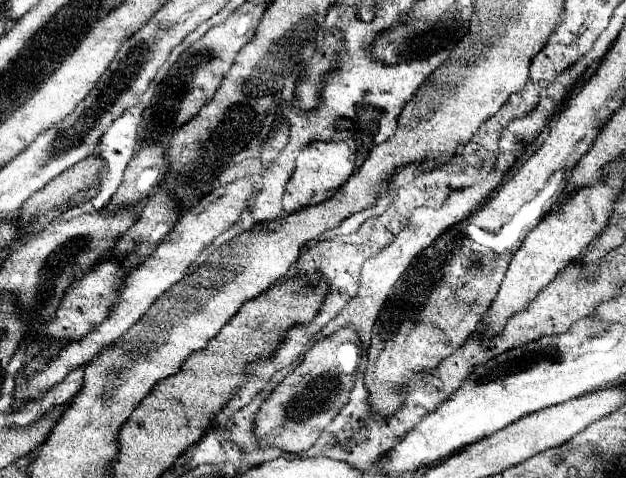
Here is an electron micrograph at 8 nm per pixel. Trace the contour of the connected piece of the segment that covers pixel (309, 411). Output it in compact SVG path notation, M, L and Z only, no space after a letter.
M343 326L331 336L317 340L305 354L303 362L293 372L289 372L261 404L255 416L257 444L273 446L289 454L307 452L345 406L355 384L361 350L363 346L359 334L351 326Z

